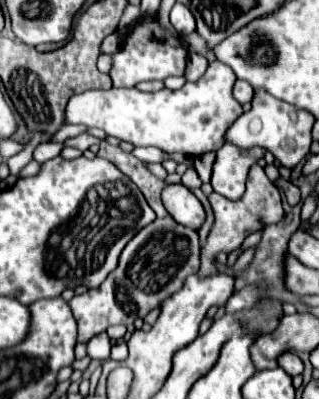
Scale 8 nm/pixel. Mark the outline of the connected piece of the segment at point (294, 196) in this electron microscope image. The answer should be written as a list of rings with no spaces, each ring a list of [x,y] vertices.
[[[279,178],[279,180],[275,180],[273,184],[275,184],[277,188],[279,188],[279,186],[283,186],[283,192],[285,192],[285,196],[287,196],[287,200],[289,200],[289,204],[291,204],[291,206],[295,206],[295,204],[301,200],[299,188],[297,188],[295,184],[291,184],[289,180],[283,180],[283,178]]]

